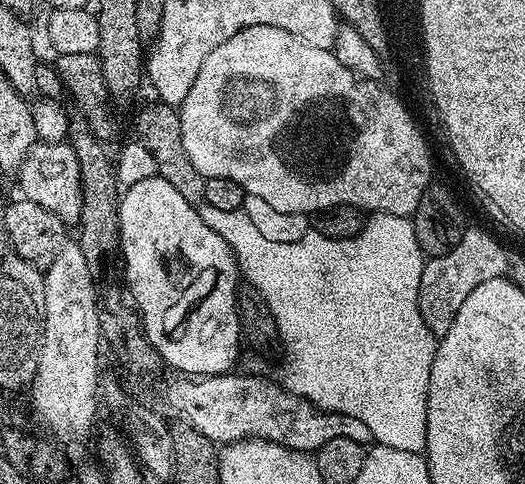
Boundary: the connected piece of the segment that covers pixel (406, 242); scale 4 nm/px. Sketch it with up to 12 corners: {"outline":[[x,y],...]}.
{"outline":[[214,209],[269,302],[285,390],[427,445],[439,342],[412,218],[267,241]]}

